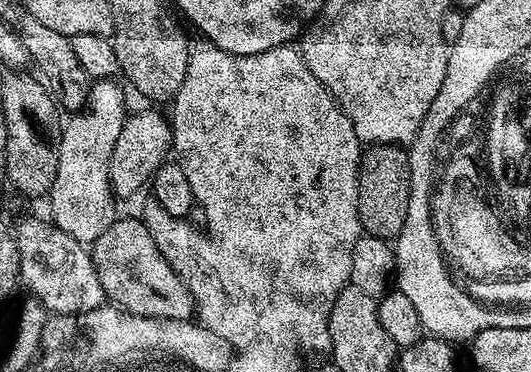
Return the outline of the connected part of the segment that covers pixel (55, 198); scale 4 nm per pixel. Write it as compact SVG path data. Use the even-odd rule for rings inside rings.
M97 79L89 86L89 102L86 103L85 108L74 112L73 117L64 122L61 127L61 139L57 142L57 166L55 167L55 179L53 180L52 187L49 188L47 194L47 202L49 201L48 216L51 221L62 228L63 231L71 235L72 238L77 239L84 243L91 243L95 239L99 239L99 235L103 235L103 231L107 231L107 227L111 227L111 223L117 220L119 210L117 210L118 202L115 200L113 188L109 183L109 160L111 159L111 151L115 151L115 139L119 139L119 131L123 131L123 123L127 116L127 108L125 109L125 93L117 86L118 82L113 79Z

